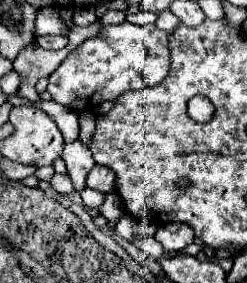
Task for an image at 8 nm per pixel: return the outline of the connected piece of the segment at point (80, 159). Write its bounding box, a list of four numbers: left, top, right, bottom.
[61,140,95,192]

